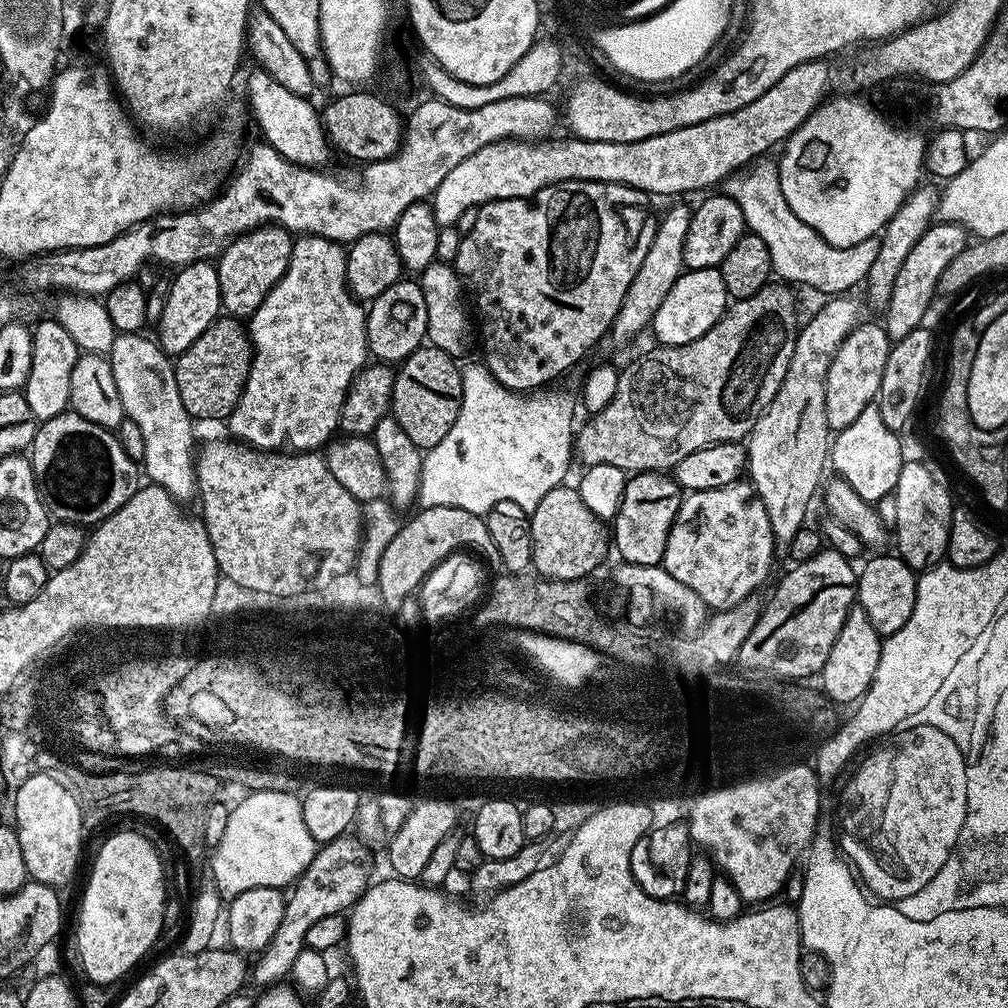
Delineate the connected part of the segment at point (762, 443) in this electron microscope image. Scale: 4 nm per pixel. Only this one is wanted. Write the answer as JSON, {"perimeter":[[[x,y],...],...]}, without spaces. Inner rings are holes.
{"perimeter":[[[841,294],[835,298],[829,299],[827,302],[821,303],[816,312],[809,315],[807,319],[803,321],[802,327],[796,333],[796,341],[794,342],[794,354],[790,358],[790,366],[786,370],[786,378],[782,378],[782,386],[778,386],[778,394],[774,394],[774,398],[766,406],[766,410],[758,418],[758,422],[752,427],[752,431],[748,433],[746,437],[746,449],[747,449],[747,465],[746,472],[750,477],[750,483],[755,488],[758,498],[762,502],[762,506],[766,506],[766,514],[770,514],[770,530],[774,534],[777,545],[787,546],[789,542],[794,538],[794,534],[798,534],[800,528],[805,527],[806,521],[804,520],[808,516],[808,507],[812,504],[812,499],[817,499],[818,493],[822,488],[822,481],[825,479],[824,468],[826,472],[826,465],[830,460],[830,429],[826,422],[826,374],[830,370],[830,362],[834,358],[834,354],[838,350],[838,346],[852,330],[856,328],[862,320],[860,315],[860,306],[862,310],[862,304],[859,300],[851,300],[853,297],[848,294]]]}

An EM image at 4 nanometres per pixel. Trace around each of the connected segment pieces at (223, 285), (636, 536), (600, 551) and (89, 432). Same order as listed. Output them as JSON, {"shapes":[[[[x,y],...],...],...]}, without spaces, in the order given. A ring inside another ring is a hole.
{"shapes":[[[[265,226],[255,228],[252,232],[244,232],[234,242],[230,242],[230,246],[226,246],[226,250],[218,258],[216,273],[220,287],[220,302],[223,311],[229,317],[251,317],[258,305],[266,298],[266,294],[270,294],[270,290],[279,282],[282,274],[286,274],[286,266],[290,262],[290,254],[292,253],[293,239],[293,233],[289,232],[287,228]]],[[[637,472],[628,476],[628,485],[622,494],[622,506],[614,521],[614,552],[626,564],[654,567],[663,561],[666,554],[666,542],[670,530],[674,527],[674,518],[680,509],[682,489],[671,475],[664,472]]],[[[572,486],[556,487],[538,504],[532,518],[532,568],[546,580],[582,580],[610,552],[610,532],[582,502],[579,491]]],[[[71,410],[59,412],[37,427],[30,459],[40,500],[56,522],[95,526],[118,511],[142,484],[137,461],[122,450],[115,431],[86,422]]]]}

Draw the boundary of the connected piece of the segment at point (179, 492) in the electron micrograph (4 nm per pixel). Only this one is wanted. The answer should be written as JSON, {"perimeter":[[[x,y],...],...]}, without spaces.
{"perimeter":[[[121,332],[114,338],[113,346],[109,350],[107,357],[108,361],[112,363],[112,369],[114,370],[114,382],[118,386],[118,398],[122,398],[122,406],[124,407],[124,414],[127,419],[130,419],[142,429],[142,439],[146,441],[146,454],[142,461],[143,471],[146,473],[147,479],[153,484],[157,484],[159,488],[165,488],[174,499],[187,502],[188,499],[197,495],[198,489],[196,486],[196,458],[197,453],[192,452],[192,427],[194,427],[194,421],[192,417],[188,416],[186,407],[182,404],[181,395],[178,392],[178,383],[175,382],[175,370],[173,368],[173,361],[170,359],[167,352],[160,347],[159,343],[155,339],[152,340],[148,336],[144,336],[140,332]]]}

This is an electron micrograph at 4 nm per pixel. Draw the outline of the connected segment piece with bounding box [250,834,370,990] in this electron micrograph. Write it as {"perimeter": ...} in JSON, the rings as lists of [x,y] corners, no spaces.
{"perimeter":[[[345,834],[336,840],[332,840],[329,844],[317,847],[316,857],[306,866],[304,872],[297,877],[287,893],[282,922],[278,926],[274,938],[264,947],[264,951],[259,953],[259,956],[255,959],[257,960],[256,964],[254,962],[251,965],[250,980],[253,985],[257,984],[257,989],[264,990],[269,986],[275,986],[287,981],[292,975],[294,958],[298,958],[301,948],[305,947],[306,930],[310,930],[310,926],[314,926],[314,922],[318,922],[322,918],[347,913],[352,905],[360,899],[362,893],[370,887],[370,879],[368,880],[368,856],[370,856],[369,849],[365,848],[352,834]]]}

